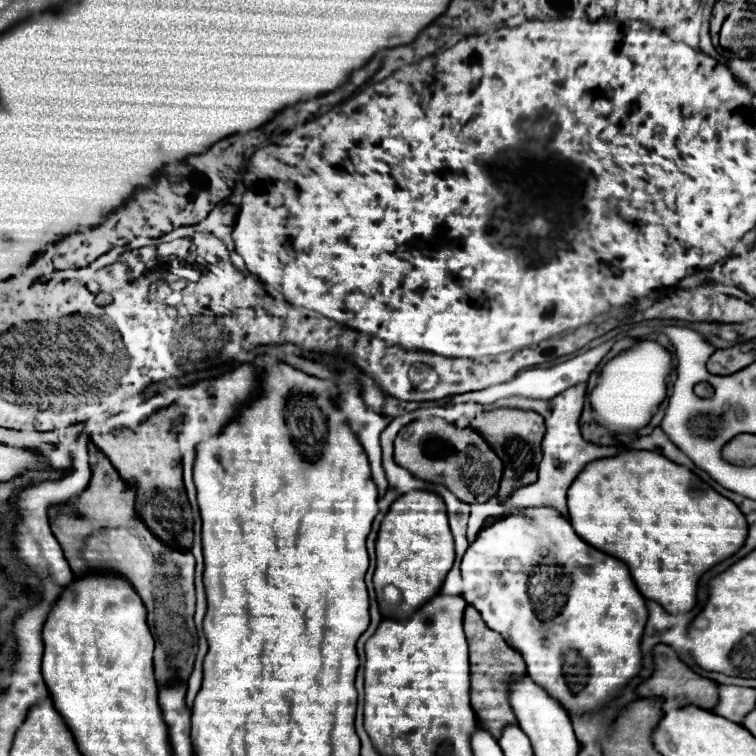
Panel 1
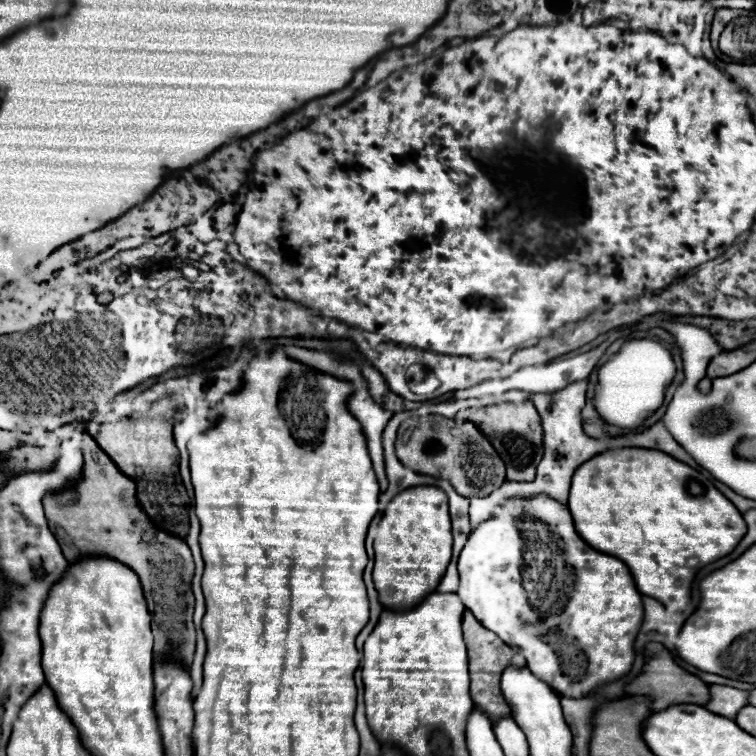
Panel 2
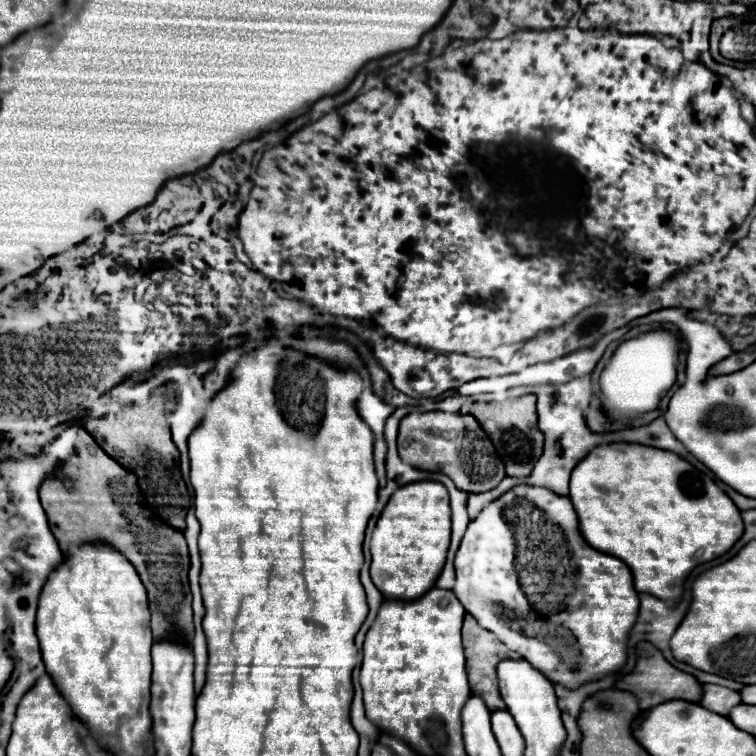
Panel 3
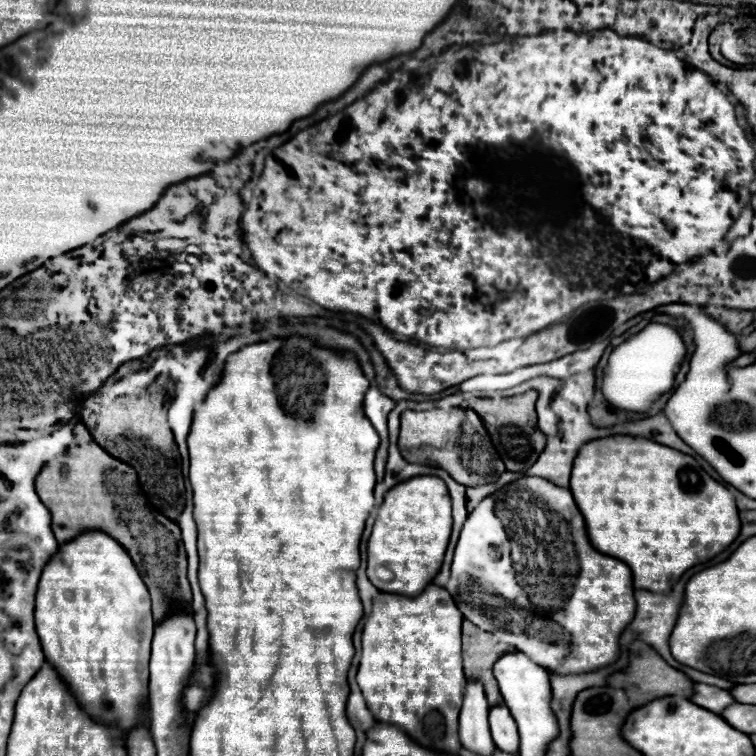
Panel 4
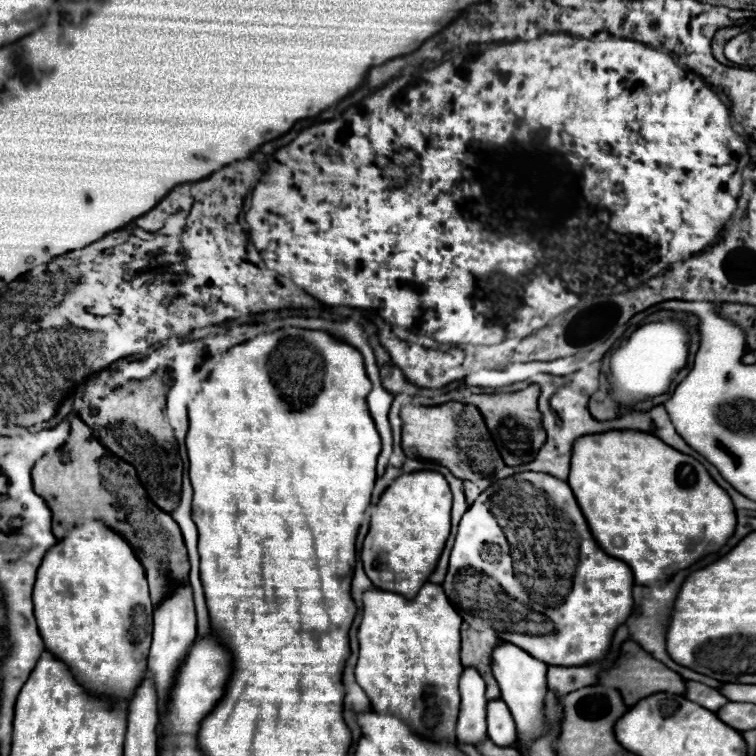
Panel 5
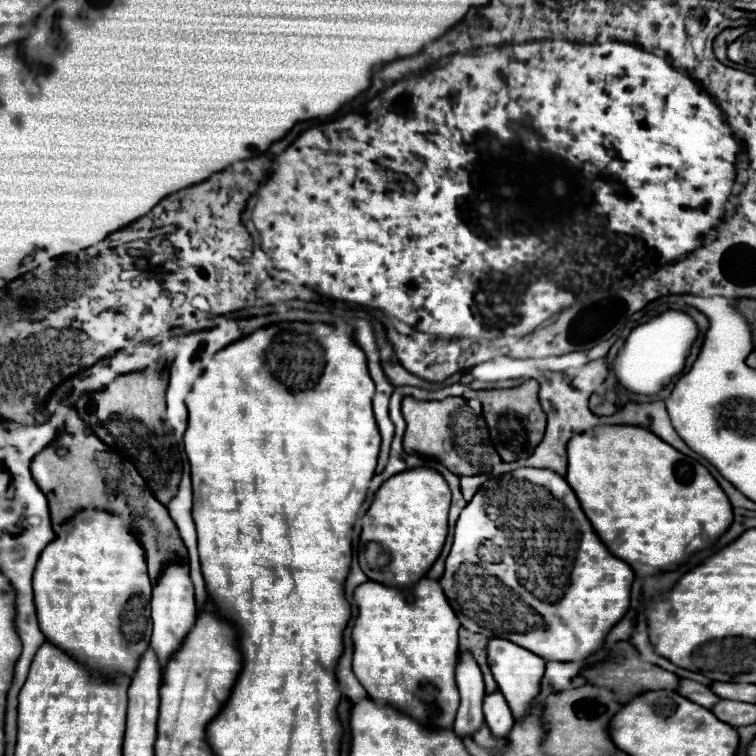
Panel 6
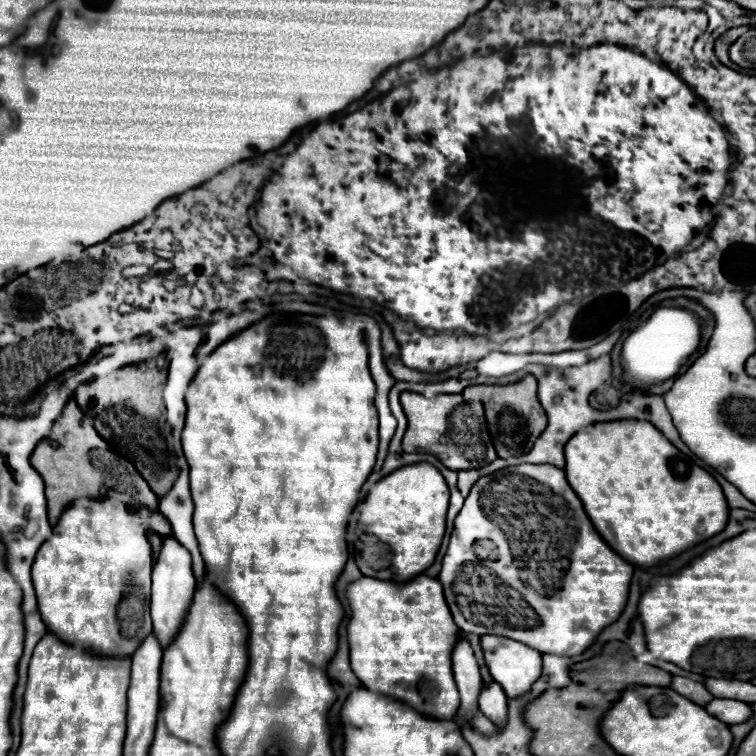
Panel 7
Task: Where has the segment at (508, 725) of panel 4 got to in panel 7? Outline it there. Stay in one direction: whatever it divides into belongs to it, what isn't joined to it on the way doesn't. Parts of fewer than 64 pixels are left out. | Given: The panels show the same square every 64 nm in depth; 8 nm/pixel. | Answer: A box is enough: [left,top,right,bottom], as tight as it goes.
[478,682,508,726]

